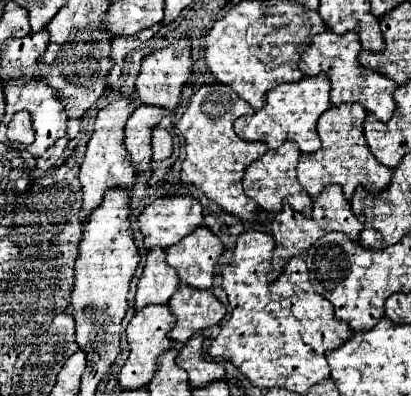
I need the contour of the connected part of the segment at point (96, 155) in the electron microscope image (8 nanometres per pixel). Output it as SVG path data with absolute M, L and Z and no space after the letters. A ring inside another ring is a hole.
M120 99L104 109L98 111L94 133L88 141L84 161L80 165L80 183L82 183L82 193L84 193L84 205L82 205L82 215L88 215L94 211L94 207L100 205L104 193L112 187L122 187L130 189L136 181L136 171L128 159L128 151L124 151L124 127L128 117L134 113L134 109L140 105L138 99Z

